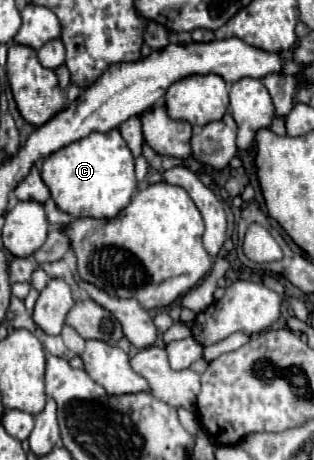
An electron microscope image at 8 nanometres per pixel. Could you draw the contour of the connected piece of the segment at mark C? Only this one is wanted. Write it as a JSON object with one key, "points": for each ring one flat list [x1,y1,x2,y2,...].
{"points":[[113,128,111,132,103,132,103,134,101,132,91,132,87,138,71,142,67,146,63,146,61,150,53,152,51,156,47,156,43,160,41,178,47,184,47,188,51,190,51,198,55,200,55,204,73,218,85,218,85,216,113,218,131,202,131,196,137,190,135,158,133,158,127,142,123,140,123,136,119,134,117,128]]}

